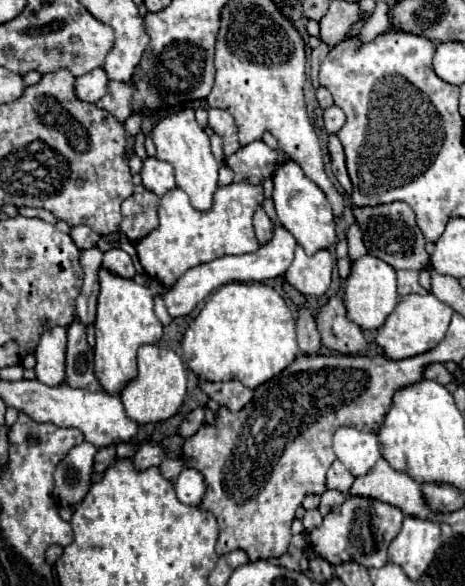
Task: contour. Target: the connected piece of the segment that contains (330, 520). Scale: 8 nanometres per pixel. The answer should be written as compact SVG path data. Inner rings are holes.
M348 497L338 509L328 513L320 527L306 533L306 543L312 547L312 555L324 557L332 565L340 565L344 561L358 561L364 567L382 567L388 561L388 545L398 535L402 525L402 511L368 497ZM364 519L364 529L362 529Z

